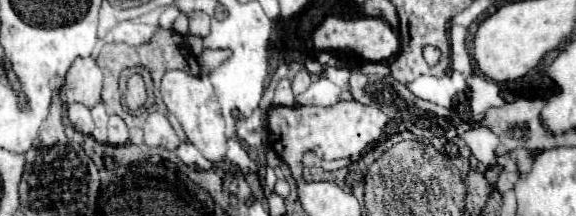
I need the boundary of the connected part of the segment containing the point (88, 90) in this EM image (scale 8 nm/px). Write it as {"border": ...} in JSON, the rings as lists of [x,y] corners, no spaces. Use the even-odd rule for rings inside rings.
{"border":[[[93,58],[75,60],[65,76],[67,104],[81,102],[93,108],[97,102],[101,102],[101,84],[103,84],[103,74]]]}

